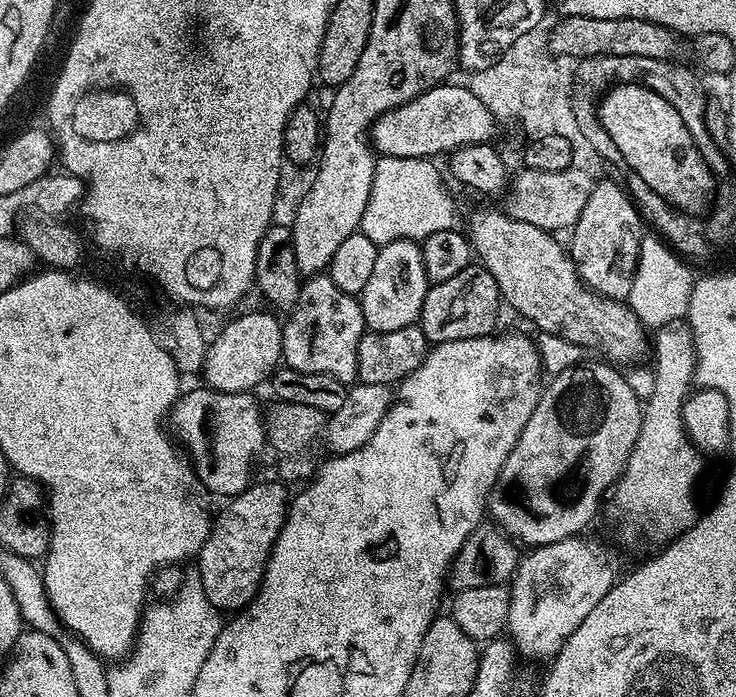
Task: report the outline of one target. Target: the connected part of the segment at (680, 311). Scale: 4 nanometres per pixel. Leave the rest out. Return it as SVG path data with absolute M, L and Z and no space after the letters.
M649 237L641 239L634 285L631 287L627 303L646 328L655 330L687 315L690 294L696 280L684 264L686 262L667 243L659 237Z

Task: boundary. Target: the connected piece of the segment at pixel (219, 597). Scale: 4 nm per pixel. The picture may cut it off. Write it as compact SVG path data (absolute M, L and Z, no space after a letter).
M272 480L261 484L249 483L215 517L214 527L206 542L200 547L198 567L202 578L202 590L213 608L235 614L245 608L258 594L274 542L288 517L290 492L285 485Z

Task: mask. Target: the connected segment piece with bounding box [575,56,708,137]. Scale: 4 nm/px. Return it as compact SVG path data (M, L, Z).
M592 56L588 60L579 61L575 69L578 82L592 86L595 81L604 82L618 75L621 70L632 68L633 74L636 75L633 77L638 78L639 83L645 84L650 90L662 94L662 98L666 98L666 102L670 102L670 106L678 110L678 115L682 117L682 122L686 122L690 134L699 137L700 132L708 128L707 122L704 121L704 111L708 108L708 100L704 97L704 88L700 85L699 78L690 69L683 68L682 65L676 63L672 60L651 60L637 56Z

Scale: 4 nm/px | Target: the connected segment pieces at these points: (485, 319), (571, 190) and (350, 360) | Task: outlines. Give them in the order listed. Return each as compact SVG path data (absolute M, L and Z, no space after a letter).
M473 262L447 282L438 282L429 287L418 323L432 346L459 340L479 340L493 335L495 328L492 327L500 316L500 308L502 297L498 282L494 282L494 278L479 263Z
M525 167L521 171L517 176L515 173L511 177L510 187L506 192L508 215L544 231L570 230L581 216L582 209L586 206L586 198L590 198L594 176L586 170L574 167L551 172Z
M327 274L307 277L300 285L298 302L282 324L283 363L310 374L330 374L346 386L357 383L358 342L366 331L359 299L338 290Z

